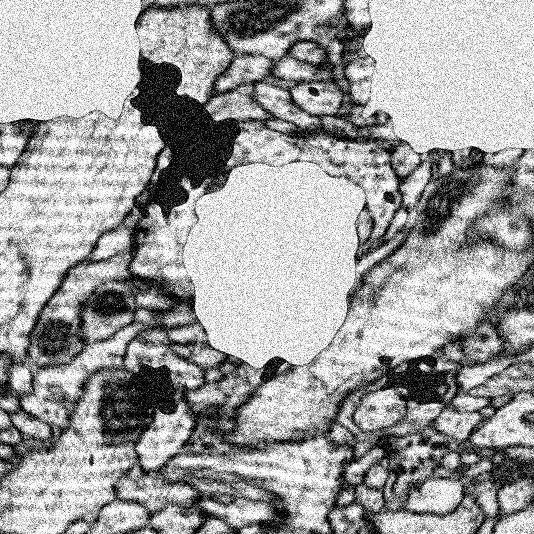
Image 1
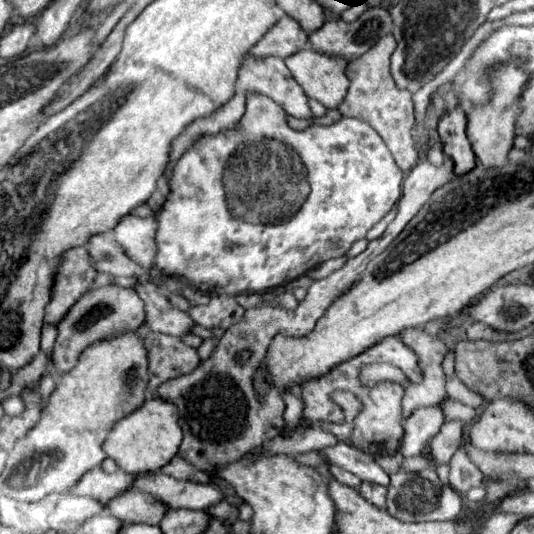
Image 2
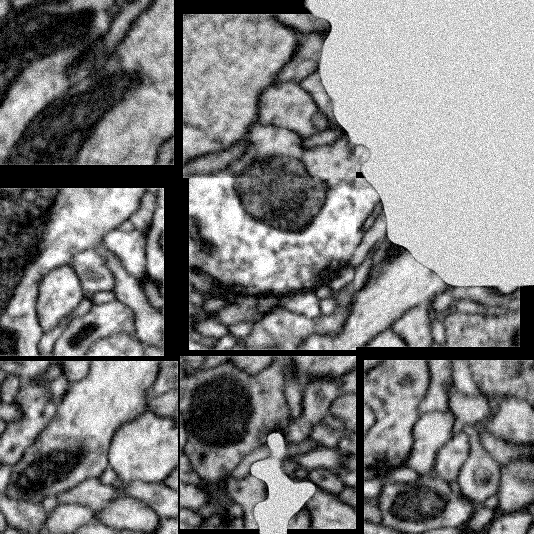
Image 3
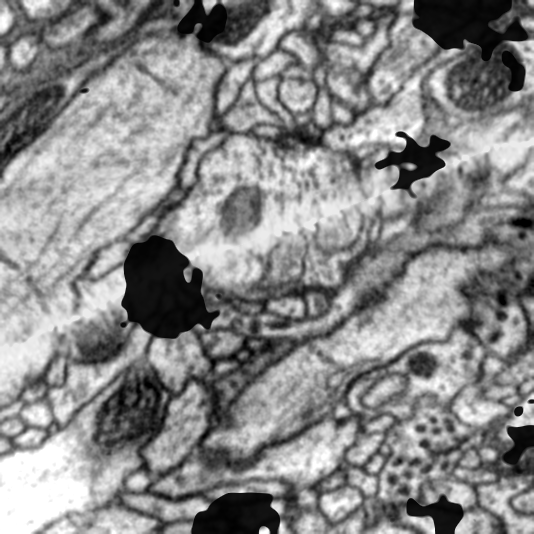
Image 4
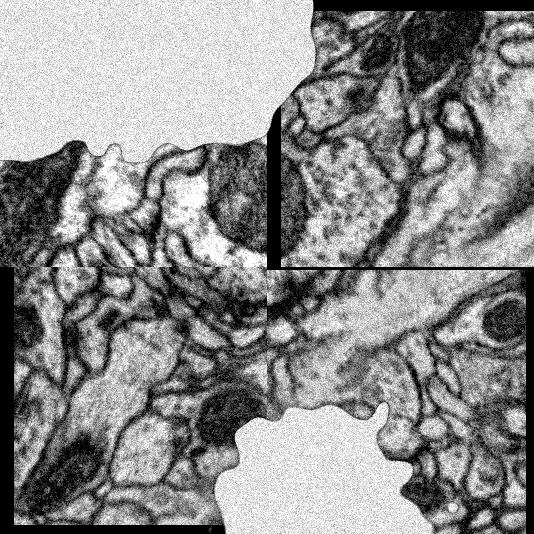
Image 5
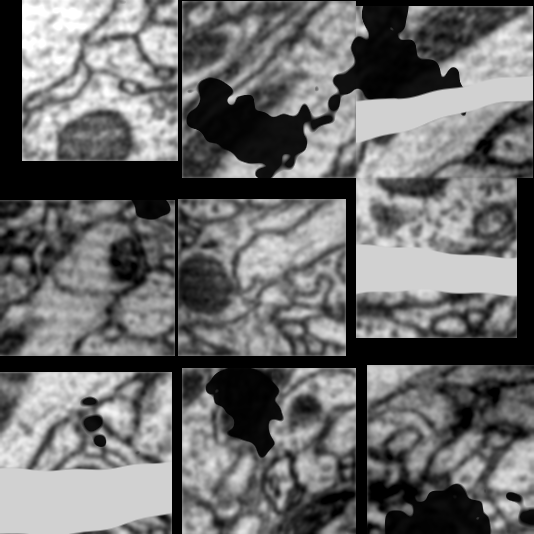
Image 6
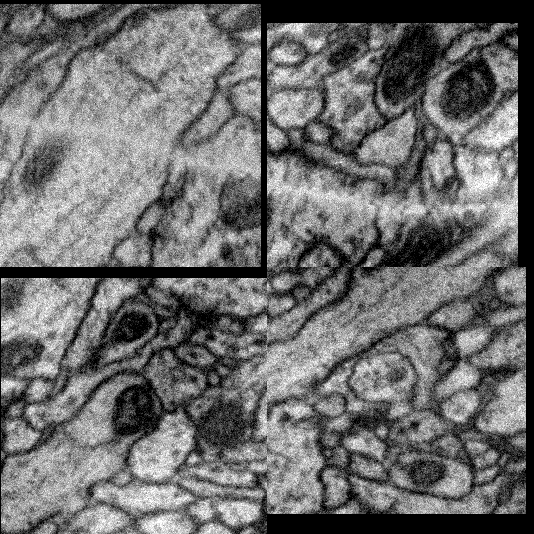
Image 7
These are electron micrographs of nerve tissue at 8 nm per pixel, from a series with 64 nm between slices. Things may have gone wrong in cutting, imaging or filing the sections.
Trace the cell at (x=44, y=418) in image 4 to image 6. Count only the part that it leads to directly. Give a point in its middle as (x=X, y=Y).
(x=10, y=288)

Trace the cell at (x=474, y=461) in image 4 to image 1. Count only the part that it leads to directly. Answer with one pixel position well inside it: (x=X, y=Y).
(x=452, y=460)

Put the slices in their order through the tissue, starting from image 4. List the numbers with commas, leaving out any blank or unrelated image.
4, 1, 7, 6, 2, 3, 5

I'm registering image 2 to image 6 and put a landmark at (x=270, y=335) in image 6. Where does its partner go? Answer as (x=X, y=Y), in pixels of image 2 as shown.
(x=298, y=464)

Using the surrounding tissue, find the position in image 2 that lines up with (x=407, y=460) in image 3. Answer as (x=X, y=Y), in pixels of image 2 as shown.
(x=402, y=452)

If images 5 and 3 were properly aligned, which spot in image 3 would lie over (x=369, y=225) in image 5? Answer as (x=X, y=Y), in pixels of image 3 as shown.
(x=367, y=199)

